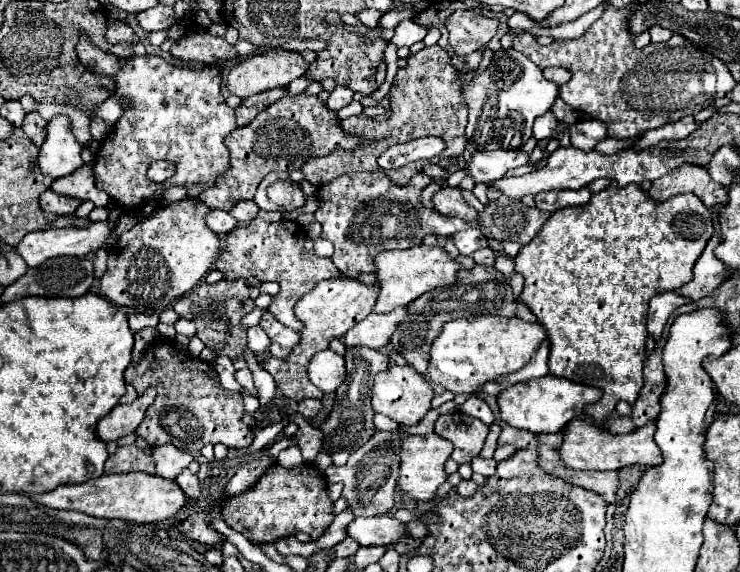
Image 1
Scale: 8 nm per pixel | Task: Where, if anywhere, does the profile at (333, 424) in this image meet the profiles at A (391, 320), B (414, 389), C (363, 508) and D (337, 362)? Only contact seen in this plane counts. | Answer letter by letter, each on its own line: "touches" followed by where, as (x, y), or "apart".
A: touches (363, 346)
B: touches (373, 384)
C: touches (354, 450)
D: touches (345, 373)

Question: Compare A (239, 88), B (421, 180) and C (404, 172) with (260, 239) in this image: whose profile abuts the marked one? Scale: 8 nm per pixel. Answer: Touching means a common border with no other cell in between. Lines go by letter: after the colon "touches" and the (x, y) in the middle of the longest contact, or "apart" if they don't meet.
A: apart
B: touches (336, 266)
C: apart

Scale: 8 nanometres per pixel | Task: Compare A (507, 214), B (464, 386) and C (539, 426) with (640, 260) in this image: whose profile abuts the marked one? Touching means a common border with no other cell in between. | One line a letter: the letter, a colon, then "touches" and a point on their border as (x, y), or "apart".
A: touches (539, 231)
B: touches (543, 328)
C: touches (583, 384)

